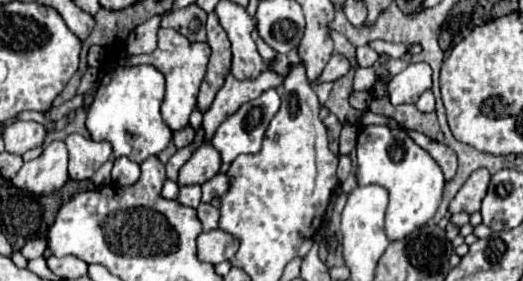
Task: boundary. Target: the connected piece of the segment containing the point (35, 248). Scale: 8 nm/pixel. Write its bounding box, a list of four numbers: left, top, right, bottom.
[21,238,47,260]

